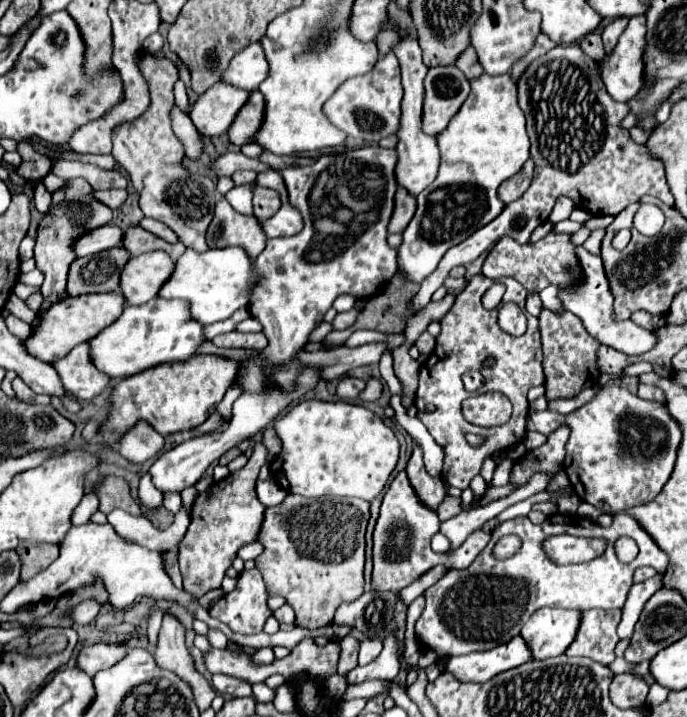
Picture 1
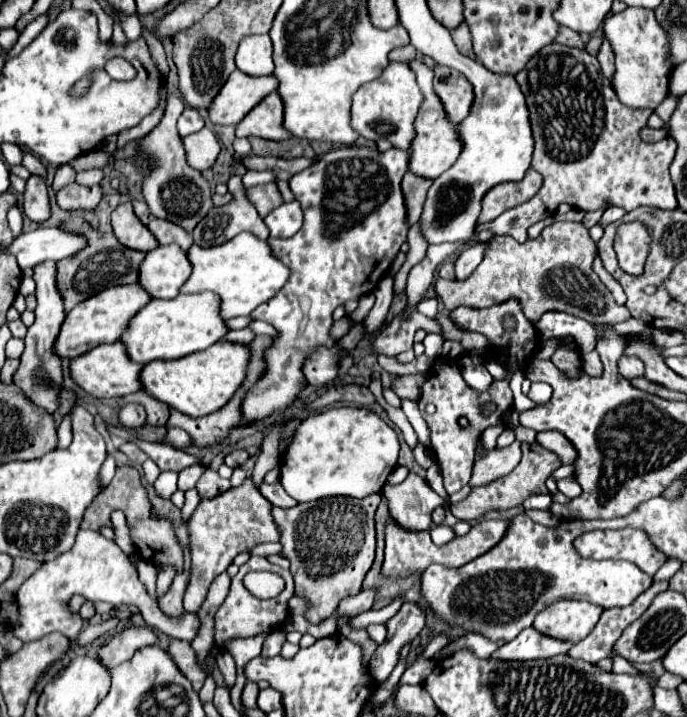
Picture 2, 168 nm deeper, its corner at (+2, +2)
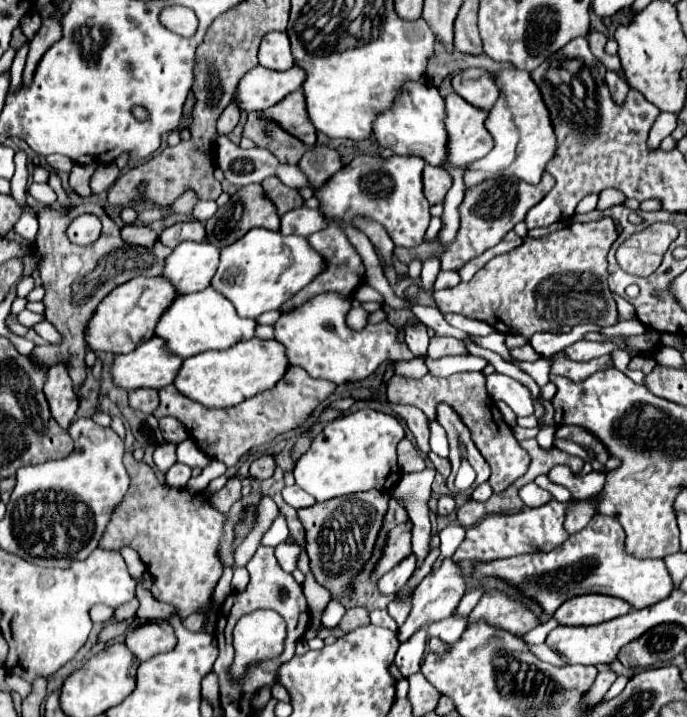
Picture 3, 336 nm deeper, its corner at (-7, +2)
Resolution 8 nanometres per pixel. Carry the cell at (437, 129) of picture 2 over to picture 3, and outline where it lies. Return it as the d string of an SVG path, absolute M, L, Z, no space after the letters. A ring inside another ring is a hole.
M451 93L445 99L447 133L449 133L449 161L467 167L485 157L493 149L493 137L485 129L487 111L469 105L459 95Z

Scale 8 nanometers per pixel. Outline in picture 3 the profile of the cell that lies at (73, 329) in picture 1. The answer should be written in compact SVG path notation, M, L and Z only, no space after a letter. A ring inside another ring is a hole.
M137 277L131 283L123 283L101 301L97 315L93 315L89 321L85 331L87 343L95 351L113 351L117 355L135 351L141 343L147 341L147 337L155 335L155 327L161 315L169 309L177 295L177 289L169 285L169 279L163 277Z

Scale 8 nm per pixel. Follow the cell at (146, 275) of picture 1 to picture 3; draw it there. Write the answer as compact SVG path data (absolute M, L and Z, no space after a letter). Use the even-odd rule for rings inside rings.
M185 241L173 249L165 261L163 277L167 277L179 295L203 291L211 285L211 279L219 265L219 249L211 243Z

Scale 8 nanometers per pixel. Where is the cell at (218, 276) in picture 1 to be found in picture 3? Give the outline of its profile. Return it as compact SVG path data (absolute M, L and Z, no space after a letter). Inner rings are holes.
M255 227L245 237L241 237L237 243L221 249L221 263L219 263L217 275L213 277L211 287L217 289L219 293L223 293L225 297L229 297L241 317L253 317L255 319L261 313L279 309L285 301L289 301L295 293L299 293L303 287L307 287L315 277L319 277L325 269L327 269L325 257L319 255L309 245L309 241L305 237L299 237L299 235L283 237L279 231Z

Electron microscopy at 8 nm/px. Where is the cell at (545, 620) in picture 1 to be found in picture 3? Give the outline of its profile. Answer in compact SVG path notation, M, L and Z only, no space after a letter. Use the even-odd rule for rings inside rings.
M589 593L589 595L579 595L565 601L555 611L555 619L561 625L597 625L609 619L621 617L631 609L633 607L619 597Z

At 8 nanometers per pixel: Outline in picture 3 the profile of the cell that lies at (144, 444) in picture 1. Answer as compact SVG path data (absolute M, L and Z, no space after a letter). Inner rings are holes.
M139 389L139 391L129 391L129 405L133 409L139 409L143 413L153 413L159 405L157 389Z

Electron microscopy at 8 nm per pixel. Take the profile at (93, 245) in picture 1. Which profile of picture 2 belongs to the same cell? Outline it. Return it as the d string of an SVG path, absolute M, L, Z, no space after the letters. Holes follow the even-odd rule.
M38 227L14 239L8 251L16 255L20 269L26 269L42 261L66 259L68 255L80 253L84 247L88 247L88 239L82 233L70 233L60 227Z

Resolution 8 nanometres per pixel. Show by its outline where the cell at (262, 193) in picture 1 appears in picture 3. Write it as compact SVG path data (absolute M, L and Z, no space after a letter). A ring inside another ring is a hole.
M269 177L269 179L265 179L261 185L263 185L267 197L275 203L279 215L285 215L287 211L297 209L297 207L303 205L301 193L299 193L299 191L293 191L293 189L289 189L289 187L285 187L277 177Z

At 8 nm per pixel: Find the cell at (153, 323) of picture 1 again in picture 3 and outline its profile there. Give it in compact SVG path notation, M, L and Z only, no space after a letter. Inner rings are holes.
M207 287L205 291L199 291L199 293L179 295L159 319L155 335L167 341L169 351L187 359L209 349L229 349L239 341L253 339L255 327L257 327L255 319L239 317L233 303L227 297L217 293L213 287Z

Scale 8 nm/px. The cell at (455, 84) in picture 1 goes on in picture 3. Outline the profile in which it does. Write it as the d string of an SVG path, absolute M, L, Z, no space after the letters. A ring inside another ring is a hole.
M465 69L451 79L453 89L467 103L489 111L499 99L499 87L495 75L487 69Z

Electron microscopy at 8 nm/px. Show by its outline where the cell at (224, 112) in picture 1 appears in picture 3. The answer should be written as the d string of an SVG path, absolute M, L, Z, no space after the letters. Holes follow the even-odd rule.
M259 65L253 71L245 73L245 77L239 83L239 107L245 111L265 111L289 93L297 91L305 79L305 71L297 65L287 71L269 71Z

